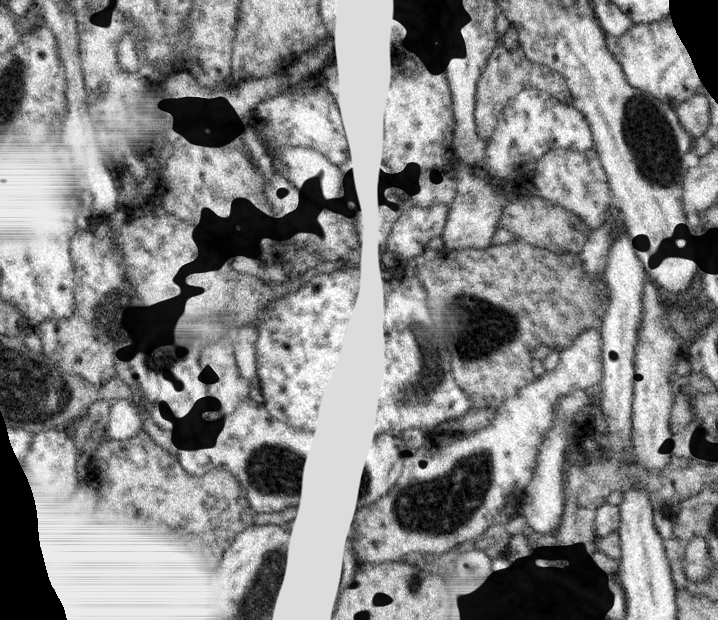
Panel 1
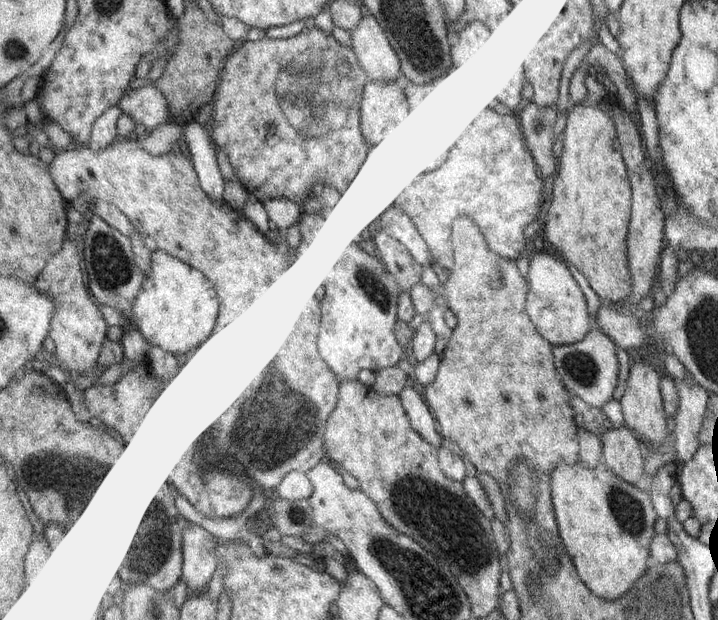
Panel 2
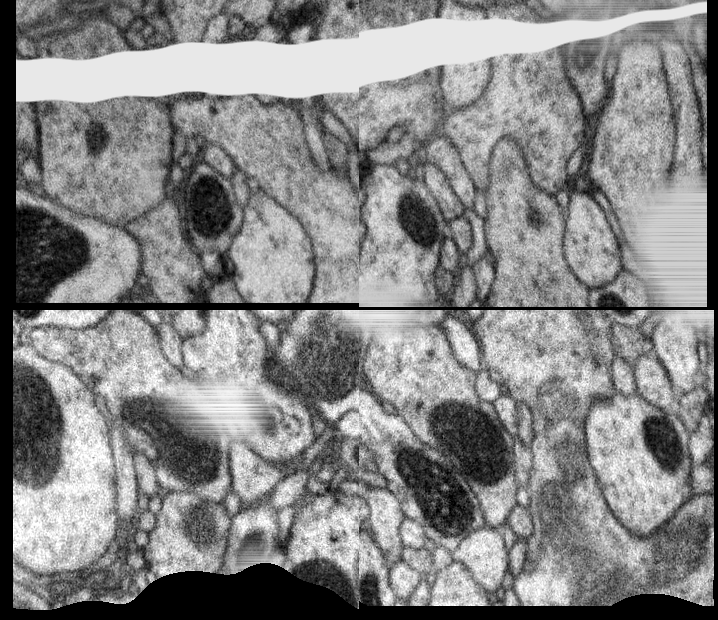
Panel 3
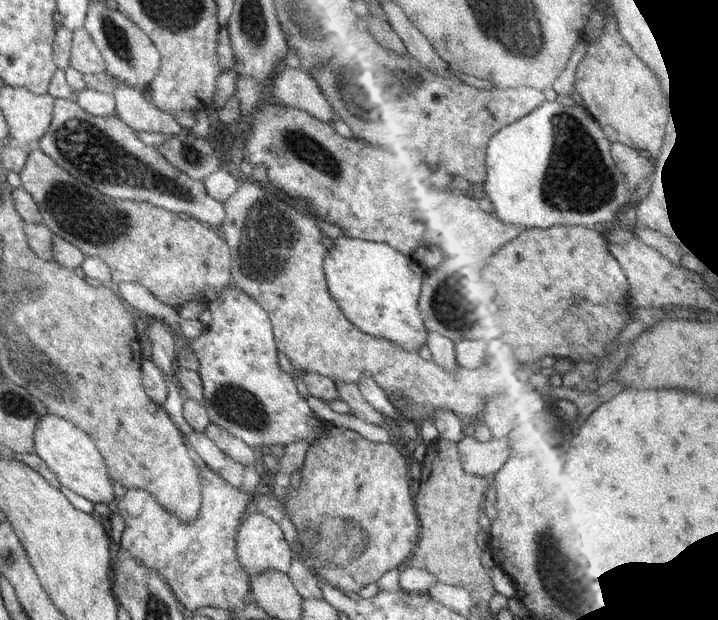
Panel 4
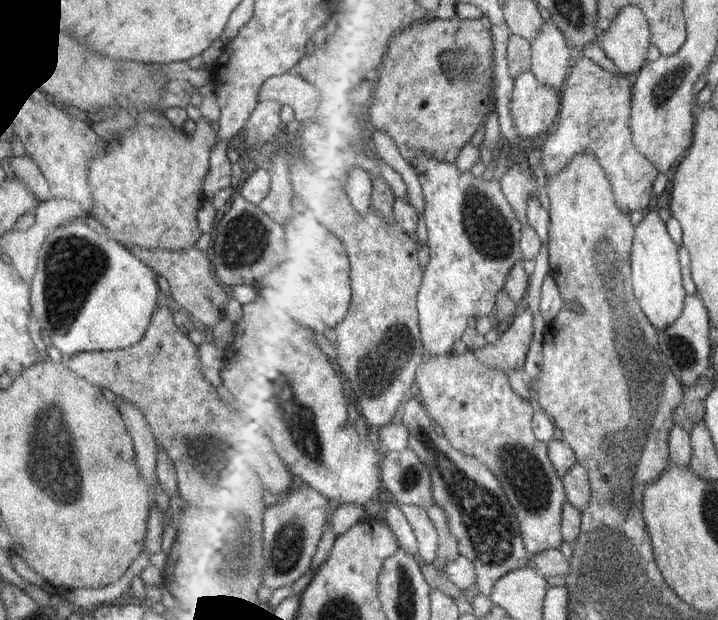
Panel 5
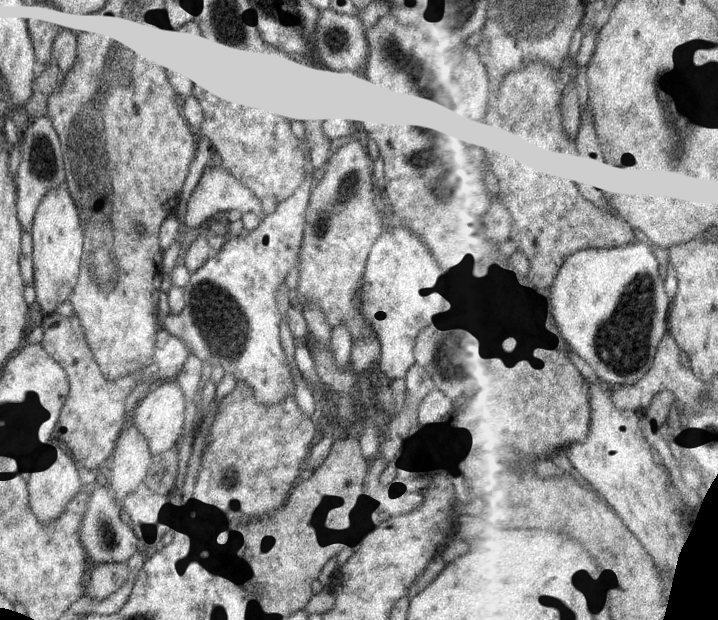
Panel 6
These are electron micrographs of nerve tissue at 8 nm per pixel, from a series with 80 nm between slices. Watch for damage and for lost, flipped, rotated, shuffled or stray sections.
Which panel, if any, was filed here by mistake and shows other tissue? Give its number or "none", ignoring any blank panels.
1

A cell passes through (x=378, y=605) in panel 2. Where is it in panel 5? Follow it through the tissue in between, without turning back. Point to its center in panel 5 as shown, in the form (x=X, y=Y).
(x=423, y=526)

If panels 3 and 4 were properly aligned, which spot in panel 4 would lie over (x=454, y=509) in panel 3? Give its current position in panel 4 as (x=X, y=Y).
(x=72, y=145)

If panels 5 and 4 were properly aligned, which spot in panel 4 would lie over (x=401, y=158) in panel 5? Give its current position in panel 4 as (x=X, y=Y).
(x=349, y=429)

